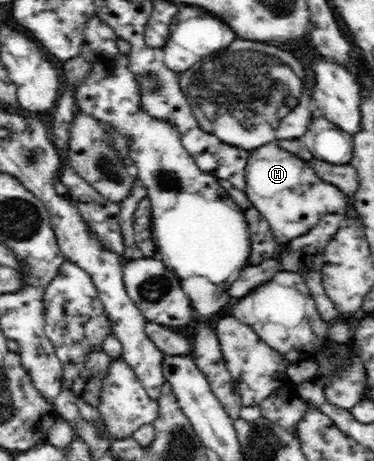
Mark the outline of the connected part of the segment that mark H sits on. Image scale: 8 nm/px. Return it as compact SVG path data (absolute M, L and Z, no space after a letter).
M267 143L253 151L244 175L244 192L248 201L265 217L279 243L286 243L308 232L325 215L345 216L353 204L353 197L345 195L341 188L321 180L307 160L300 159L277 143Z

